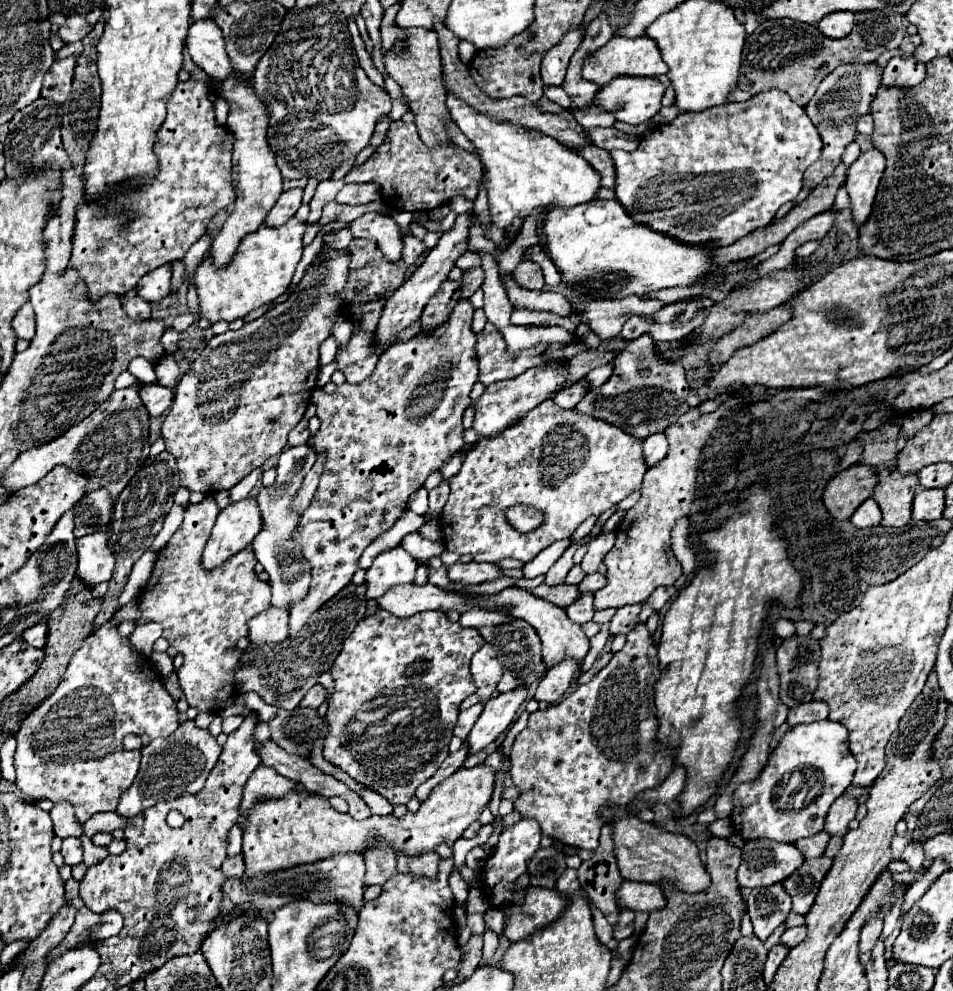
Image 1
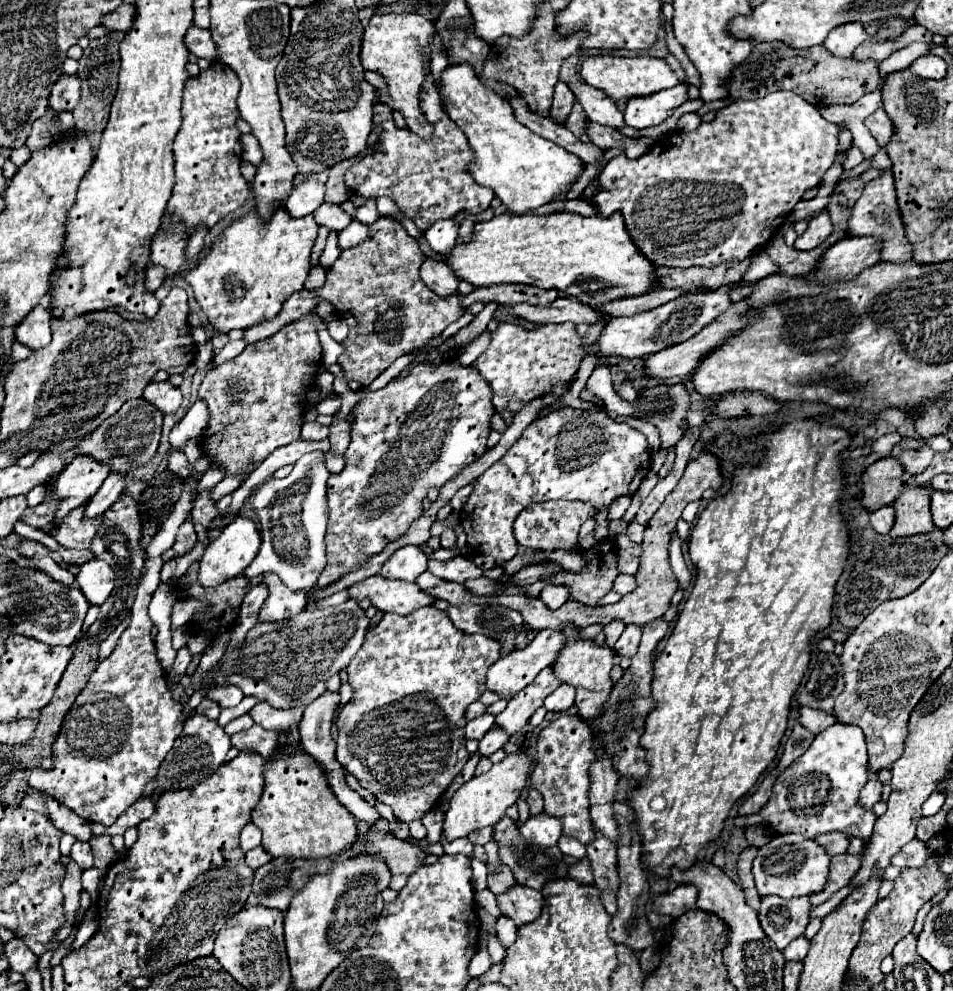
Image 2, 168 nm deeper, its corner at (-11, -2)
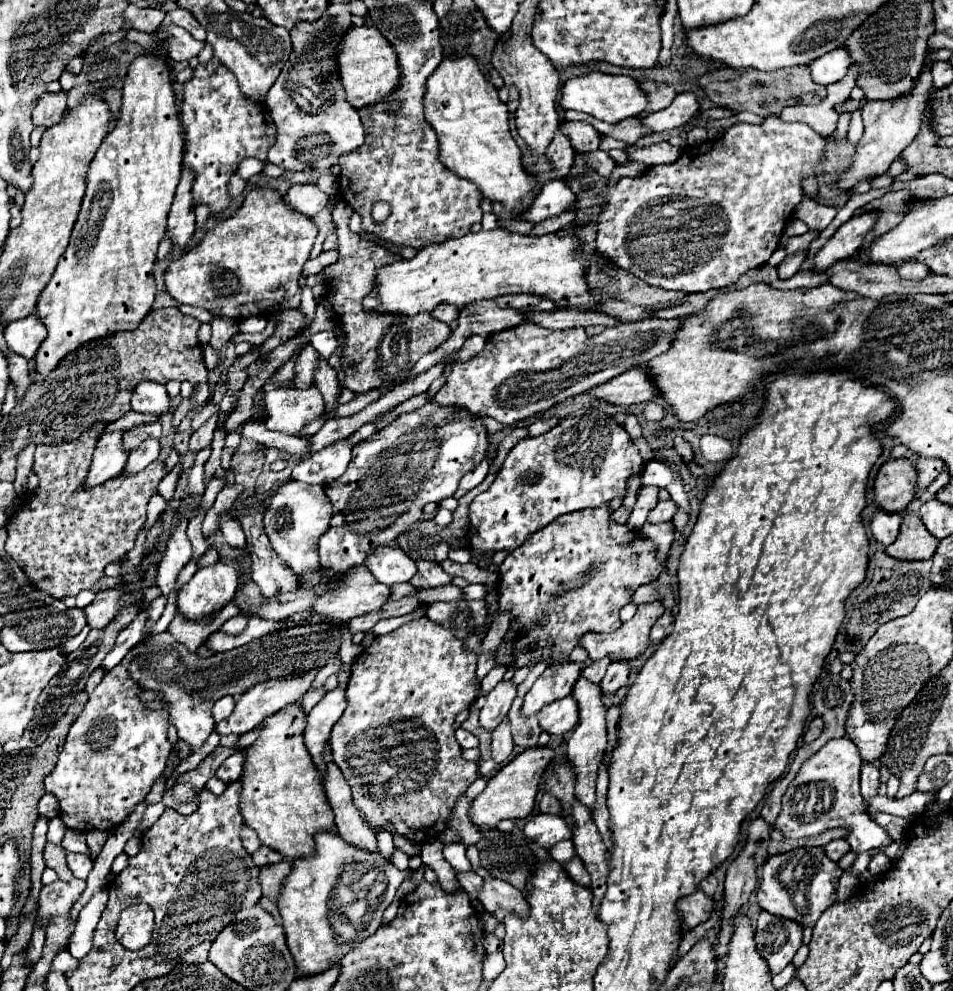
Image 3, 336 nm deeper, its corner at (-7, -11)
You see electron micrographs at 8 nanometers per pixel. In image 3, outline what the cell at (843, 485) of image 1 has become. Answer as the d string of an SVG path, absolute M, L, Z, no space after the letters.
M889 459L885 461L873 483L875 503L883 511L903 511L917 491L917 473L915 465L907 459Z

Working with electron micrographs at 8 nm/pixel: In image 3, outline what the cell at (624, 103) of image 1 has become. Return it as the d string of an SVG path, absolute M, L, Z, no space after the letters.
M683 91L683 93L677 93L677 97L669 107L641 117L641 125L651 129L653 133L661 133L661 131L685 125L697 111L699 111L699 103L695 95L689 91Z

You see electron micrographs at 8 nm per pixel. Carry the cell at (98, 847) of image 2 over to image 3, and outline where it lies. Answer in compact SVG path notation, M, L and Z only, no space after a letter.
M69 831L65 833L63 837L63 849L65 851L75 851L75 853L83 853L83 855L91 855L87 853L87 843L85 843L85 833L79 833L79 831Z

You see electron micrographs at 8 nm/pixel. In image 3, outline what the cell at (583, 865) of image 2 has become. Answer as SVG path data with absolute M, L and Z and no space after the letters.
M579 857L571 859L571 861L565 863L563 867L565 867L567 875L569 875L575 883L579 883L579 885L583 885L583 887L589 887L589 873L587 873L587 869L585 869L585 865L583 865L583 861L581 861Z

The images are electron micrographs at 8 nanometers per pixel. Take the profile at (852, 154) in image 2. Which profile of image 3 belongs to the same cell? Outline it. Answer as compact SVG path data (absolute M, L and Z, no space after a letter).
M857 109L851 113L851 123L849 123L849 135L847 135L847 139L849 139L851 145L857 145L859 143L859 139L863 135L863 130L861 110Z

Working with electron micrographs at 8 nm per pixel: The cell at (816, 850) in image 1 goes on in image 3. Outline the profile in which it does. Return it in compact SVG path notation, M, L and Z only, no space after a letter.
M835 839L835 841L829 841L825 847L825 853L827 853L827 857L831 859L831 861L839 861L851 847L849 847L849 843L845 841L845 839Z

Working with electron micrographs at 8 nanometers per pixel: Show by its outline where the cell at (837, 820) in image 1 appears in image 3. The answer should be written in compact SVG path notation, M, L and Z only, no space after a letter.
M863 763L863 767L861 767L861 795L865 801L879 795L879 763Z

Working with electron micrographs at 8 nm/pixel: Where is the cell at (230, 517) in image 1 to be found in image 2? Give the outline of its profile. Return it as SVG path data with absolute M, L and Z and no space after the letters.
M241 516L235 518L221 532L221 536L205 548L205 554L199 560L199 574L197 574L199 584L203 588L207 588L207 586L219 586L219 584L223 584L223 582L239 576L253 562L253 558L259 552L259 546L261 546L261 536L259 536L257 528L255 528L255 524L249 518L241 518Z

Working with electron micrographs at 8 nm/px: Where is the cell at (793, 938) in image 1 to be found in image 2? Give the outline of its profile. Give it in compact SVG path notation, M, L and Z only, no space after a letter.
M799 938L799 940L793 940L785 950L783 950L783 956L787 962L795 962L795 960L803 960L807 956L807 950L809 950L809 940L807 938Z

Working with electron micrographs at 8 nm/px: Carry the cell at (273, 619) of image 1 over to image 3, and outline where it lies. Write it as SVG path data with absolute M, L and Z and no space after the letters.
M249 509L239 517L239 523L247 537L247 549L251 555L251 579L259 585L265 599L277 599L283 593L297 591L299 581L287 569L287 565L273 553L265 527L261 523L263 511Z

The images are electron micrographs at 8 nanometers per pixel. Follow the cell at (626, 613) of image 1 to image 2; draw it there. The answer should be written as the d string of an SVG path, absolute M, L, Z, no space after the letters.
M625 628L625 632L619 636L613 652L617 656L629 656L631 658L637 652L639 640L641 640L641 628Z

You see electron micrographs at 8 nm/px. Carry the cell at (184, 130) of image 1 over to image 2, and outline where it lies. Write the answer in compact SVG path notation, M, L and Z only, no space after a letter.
M211 62L207 70L201 70L197 76L189 76L185 82L185 94L183 94L183 124L175 138L175 174L177 182L173 188L173 196L167 204L167 212L171 216L177 216L187 226L189 234L193 234L193 228L197 224L205 224L207 228L215 226L223 216L229 212L235 212L249 194L249 184L241 176L241 132L237 128L239 110L237 110L237 94L239 94L239 78L227 64L223 62Z

